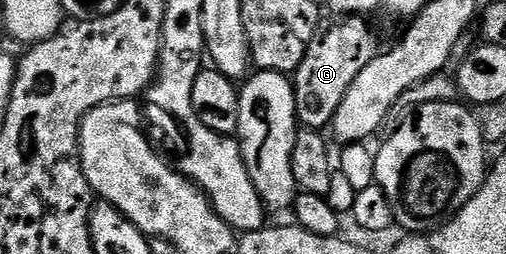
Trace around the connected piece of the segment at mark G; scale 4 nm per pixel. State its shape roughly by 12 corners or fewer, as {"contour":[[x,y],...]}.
{"contour":[[361,16],[311,40],[292,75],[298,123],[324,131],[379,53]]}

